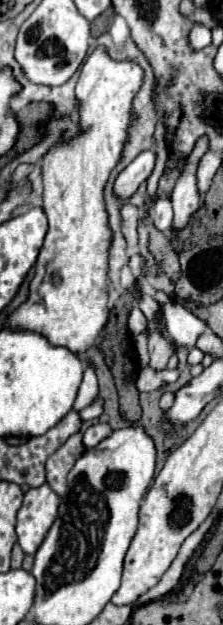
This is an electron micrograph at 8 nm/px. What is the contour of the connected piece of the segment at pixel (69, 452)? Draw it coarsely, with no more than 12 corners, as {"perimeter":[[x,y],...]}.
{"perimeter":[[77,432],[47,460],[47,484],[67,492],[67,472],[83,452]]}

